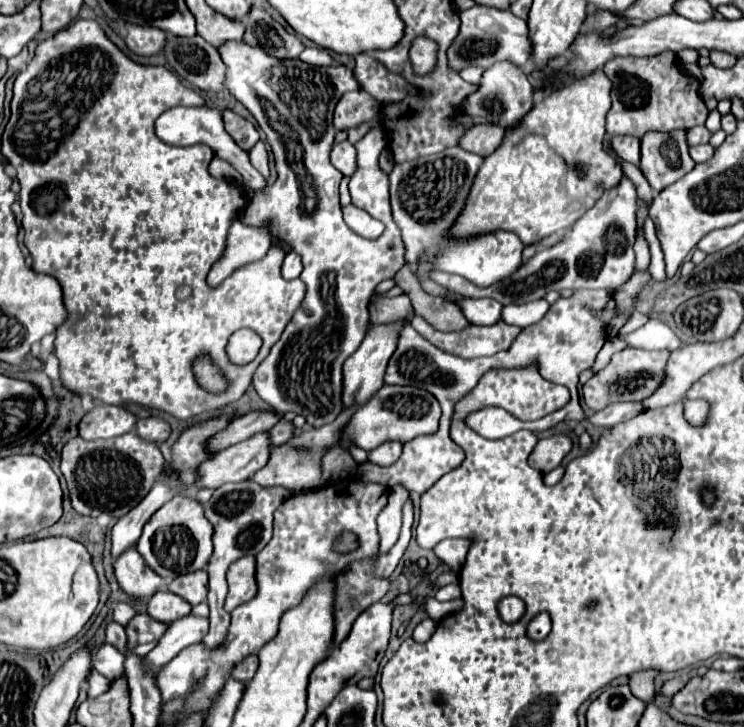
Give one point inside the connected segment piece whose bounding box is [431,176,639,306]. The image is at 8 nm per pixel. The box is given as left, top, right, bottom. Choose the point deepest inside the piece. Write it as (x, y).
(597, 252)

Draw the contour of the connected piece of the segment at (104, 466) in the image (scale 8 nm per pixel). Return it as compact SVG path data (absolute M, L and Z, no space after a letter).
M147 418L137 422L135 434L129 432L111 440L93 442L87 442L79 436L71 438L61 452L61 472L67 480L73 510L93 518L103 512L113 514L117 518L125 516L135 504L145 498L145 494L155 484L157 476L163 472L163 454L159 452L157 444L165 442L169 434L171 428L165 420Z

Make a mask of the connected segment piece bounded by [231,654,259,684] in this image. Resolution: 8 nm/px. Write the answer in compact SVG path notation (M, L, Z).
M253 654L253 658L247 658L247 660L243 660L243 662L239 662L239 666L235 666L235 670L233 670L233 678L235 680L239 680L239 682L243 682L243 684L247 684L253 676L255 676L255 670L257 670L257 656Z

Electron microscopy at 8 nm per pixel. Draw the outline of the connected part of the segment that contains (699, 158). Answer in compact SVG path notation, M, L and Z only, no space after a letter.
M701 144L701 146L691 146L689 152L691 152L691 158L695 162L707 162L713 156L715 148L711 144Z

